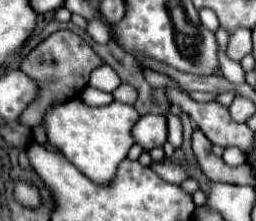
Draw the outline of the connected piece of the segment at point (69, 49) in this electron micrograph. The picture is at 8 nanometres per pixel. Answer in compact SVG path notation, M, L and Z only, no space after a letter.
M57 31L53 35L49 35L45 41L41 41L23 61L21 61L21 71L31 77L37 85L37 97L29 103L29 107L21 113L19 121L25 127L37 127L43 119L43 113L47 111L49 105L53 103L65 103L69 99L77 99L81 95L81 91L87 87L89 83L89 75L93 69L101 67L103 59L91 49L91 45L79 37L73 31Z

